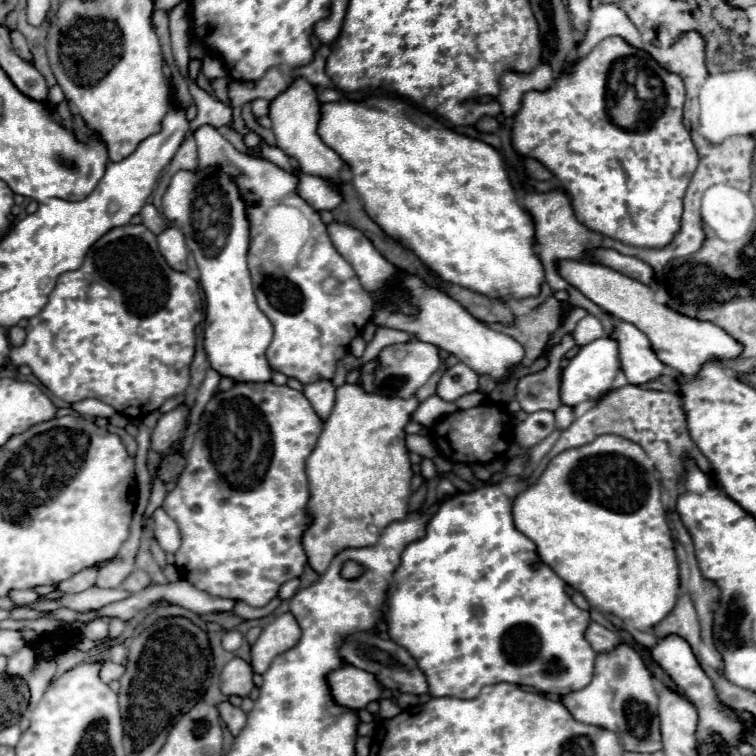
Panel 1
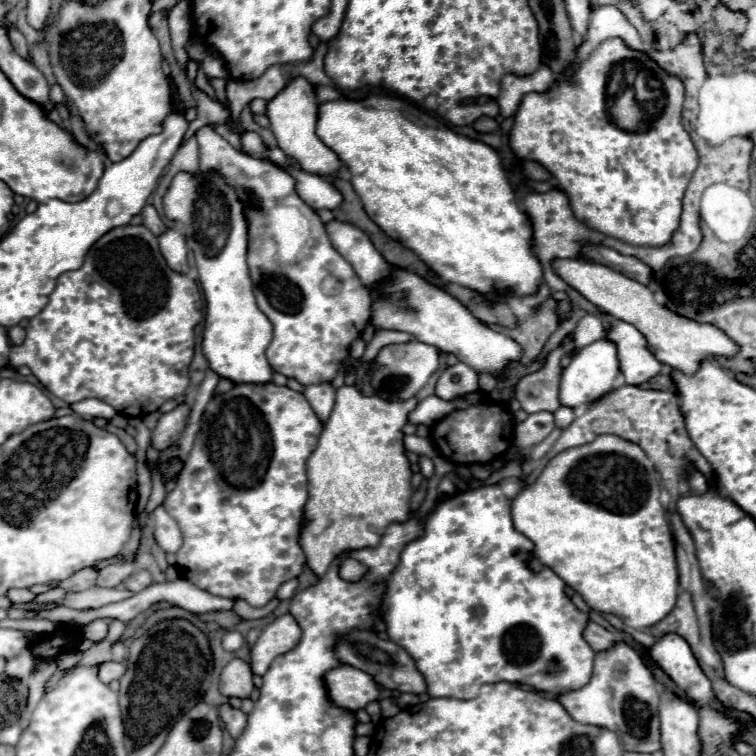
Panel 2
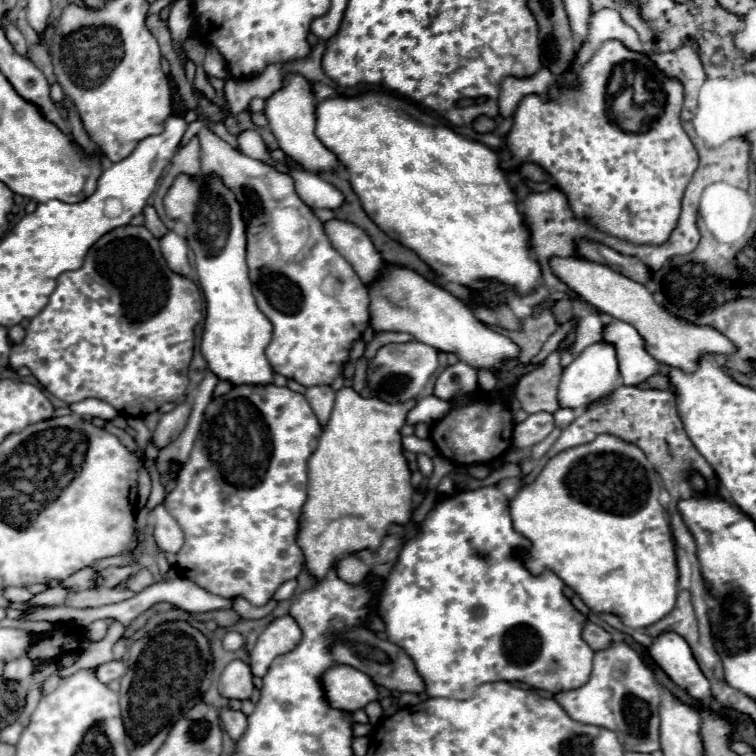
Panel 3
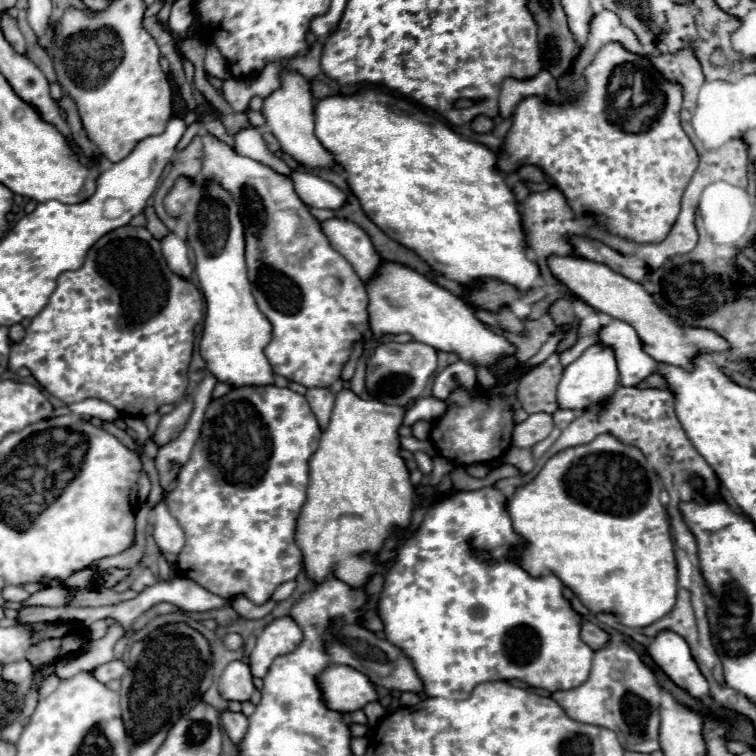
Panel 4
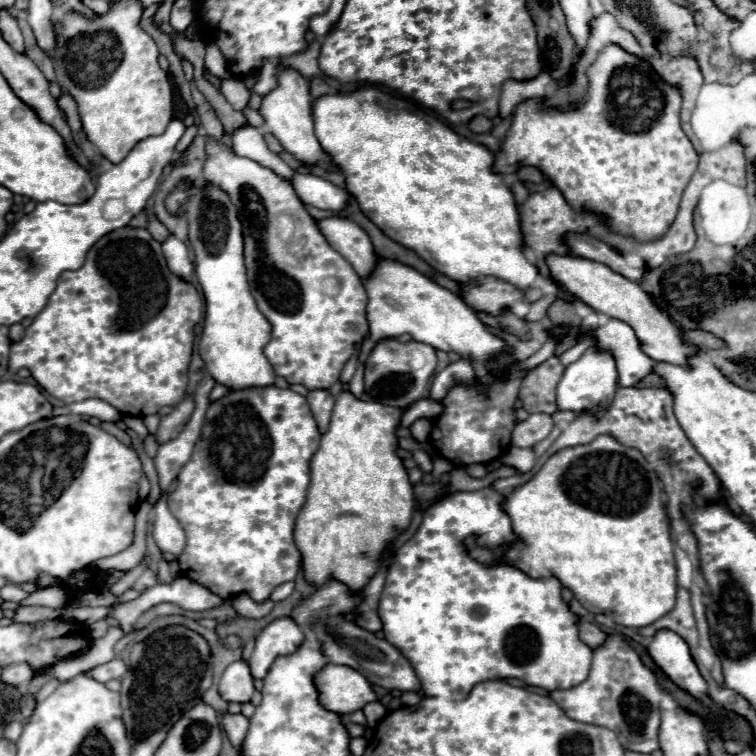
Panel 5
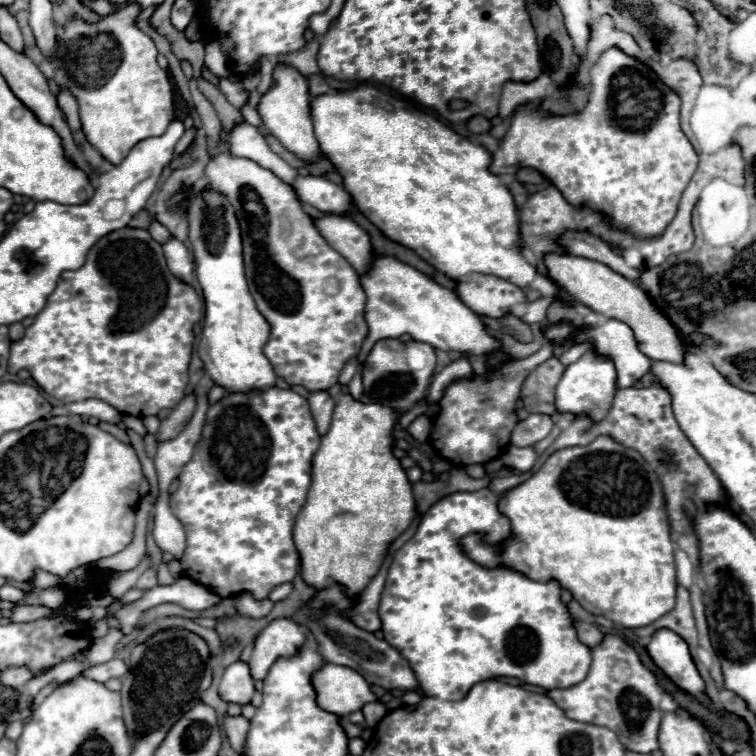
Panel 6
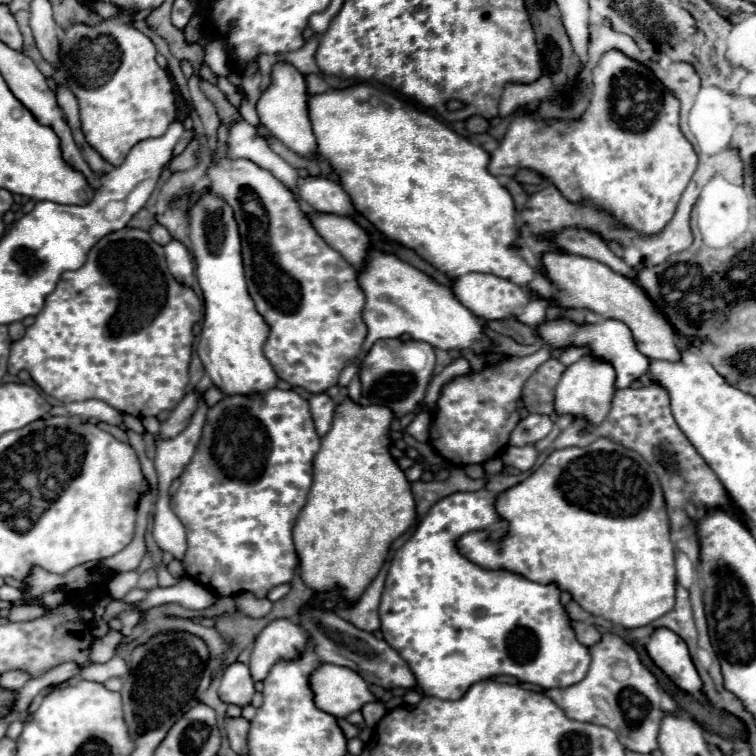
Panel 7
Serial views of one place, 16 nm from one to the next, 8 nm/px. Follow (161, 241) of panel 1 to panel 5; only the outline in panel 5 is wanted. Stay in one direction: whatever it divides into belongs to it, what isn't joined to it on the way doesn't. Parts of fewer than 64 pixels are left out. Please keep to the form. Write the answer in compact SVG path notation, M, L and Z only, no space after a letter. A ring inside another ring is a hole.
M170 234L164 242L162 242L162 252L164 252L164 258L168 262L168 268L180 276L182 280L192 280L192 272L194 272L194 266L188 258L188 248L186 244L176 238L174 234Z

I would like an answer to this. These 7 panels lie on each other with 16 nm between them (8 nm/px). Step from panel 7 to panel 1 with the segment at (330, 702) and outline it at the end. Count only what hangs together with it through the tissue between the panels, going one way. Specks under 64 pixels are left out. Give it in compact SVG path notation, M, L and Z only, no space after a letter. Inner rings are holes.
M344 666L332 672L332 676L328 676L328 684L332 684L332 696L338 704L356 710L366 708L382 694L382 686L376 676L354 666Z

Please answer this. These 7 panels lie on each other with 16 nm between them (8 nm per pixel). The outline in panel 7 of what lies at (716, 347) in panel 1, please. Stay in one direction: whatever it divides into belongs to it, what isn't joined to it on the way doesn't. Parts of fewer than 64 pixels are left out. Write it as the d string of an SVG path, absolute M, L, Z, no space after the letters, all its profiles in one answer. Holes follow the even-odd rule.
M548 252L548 256L544 256L544 266L548 268L546 278L554 286L554 296L552 296L554 302L558 302L564 308L584 306L606 318L616 318L628 324L628 328L632 328L632 334L636 336L636 346L640 348L640 352L644 352L644 356L652 360L680 362L680 348L676 344L674 328L668 324L668 320L662 314L652 310L650 298L640 288L640 284L628 280L626 276L620 276L618 272L612 272L606 264L600 264L598 260L572 256L566 252Z

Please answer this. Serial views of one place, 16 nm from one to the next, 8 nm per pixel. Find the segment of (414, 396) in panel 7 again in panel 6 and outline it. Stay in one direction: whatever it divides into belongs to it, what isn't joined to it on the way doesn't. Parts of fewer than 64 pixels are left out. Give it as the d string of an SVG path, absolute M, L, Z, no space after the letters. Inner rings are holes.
M378 340L364 362L364 394L378 404L392 406L402 414L424 398L426 386L436 368L436 350L424 342Z

